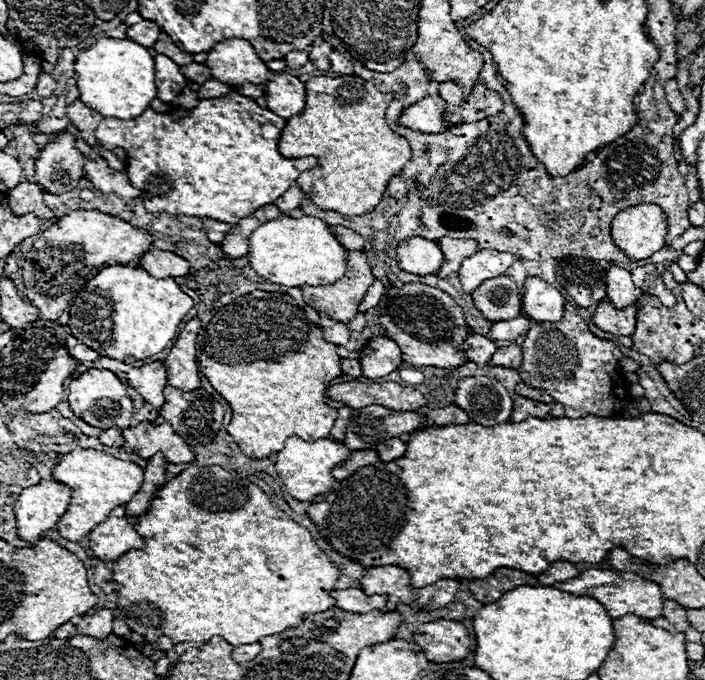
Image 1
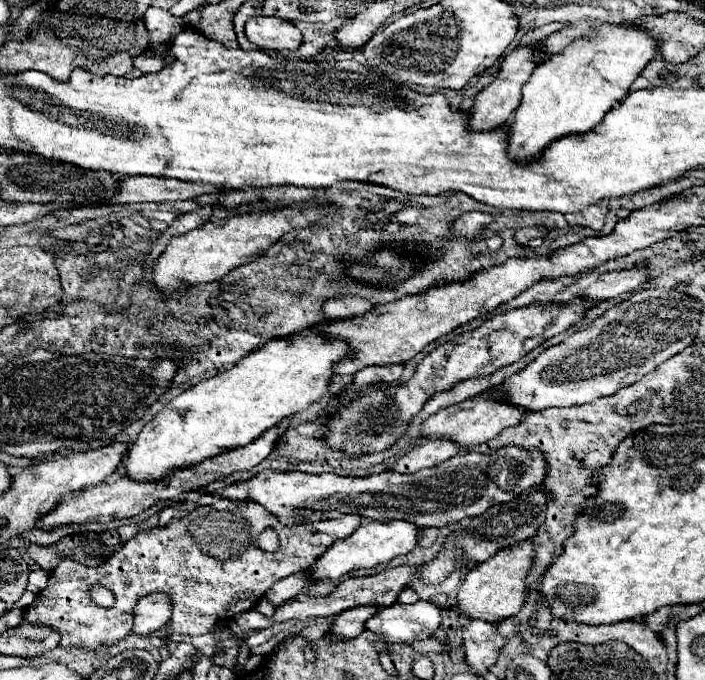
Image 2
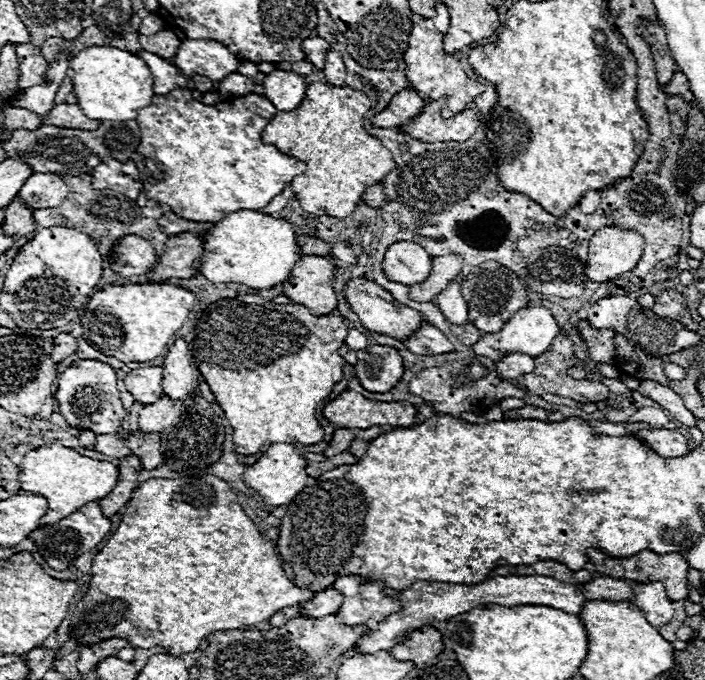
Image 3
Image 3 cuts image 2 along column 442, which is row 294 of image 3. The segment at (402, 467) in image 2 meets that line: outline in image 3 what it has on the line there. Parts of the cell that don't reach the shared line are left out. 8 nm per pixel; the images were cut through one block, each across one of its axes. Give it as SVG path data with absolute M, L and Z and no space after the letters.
M454 280L444 292L440 292L436 296L434 304L440 308L440 312L444 314L444 318L450 324L462 326L462 324L468 322L468 306L466 306L466 300L462 298L460 282L458 280Z

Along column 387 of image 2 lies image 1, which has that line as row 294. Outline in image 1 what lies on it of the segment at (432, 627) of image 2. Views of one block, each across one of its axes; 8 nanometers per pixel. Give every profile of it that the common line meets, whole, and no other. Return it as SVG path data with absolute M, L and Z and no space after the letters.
M610 266L606 274L606 284L608 284L608 298L616 308L624 308L632 302L638 300L642 294L640 288L636 288L630 280L630 272L620 266Z

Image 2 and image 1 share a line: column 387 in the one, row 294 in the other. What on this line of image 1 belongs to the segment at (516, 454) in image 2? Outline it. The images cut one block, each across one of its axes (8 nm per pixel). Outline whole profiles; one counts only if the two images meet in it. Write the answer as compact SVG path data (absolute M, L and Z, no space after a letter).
M496 276L494 280L484 280L474 292L472 300L476 308L490 322L510 320L520 314L520 290L508 276Z

